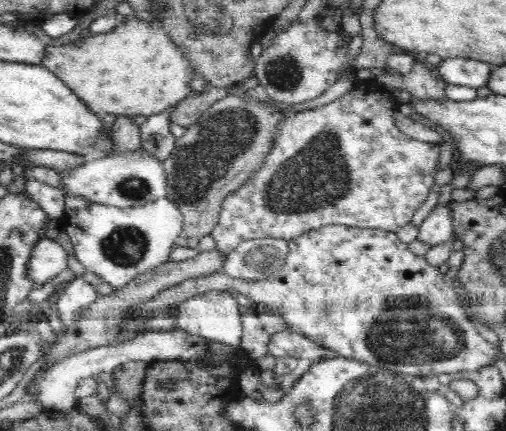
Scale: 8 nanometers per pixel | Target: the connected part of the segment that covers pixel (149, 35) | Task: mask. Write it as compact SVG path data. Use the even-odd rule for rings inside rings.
M139 17L125 18L125 21L119 23L118 27L110 33L92 34L90 37L80 38L67 45L56 45L56 47L48 45L46 57L42 59L40 65L66 84L74 96L80 102L84 102L84 106L88 106L88 110L98 117L106 114L117 117L156 116L191 95L192 89L189 88L189 84L197 76L190 60L186 58L186 53L172 42L172 38L160 28L160 24L147 23Z

